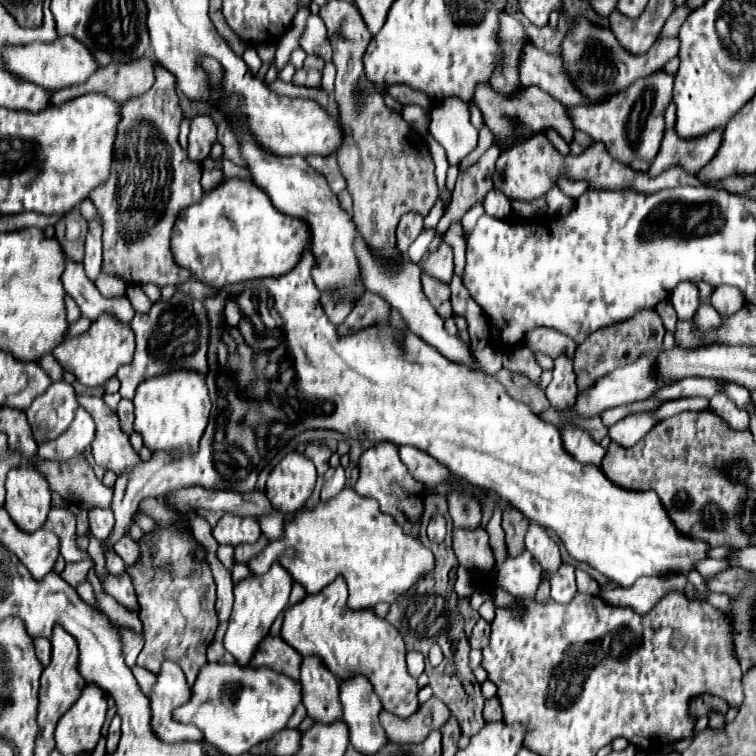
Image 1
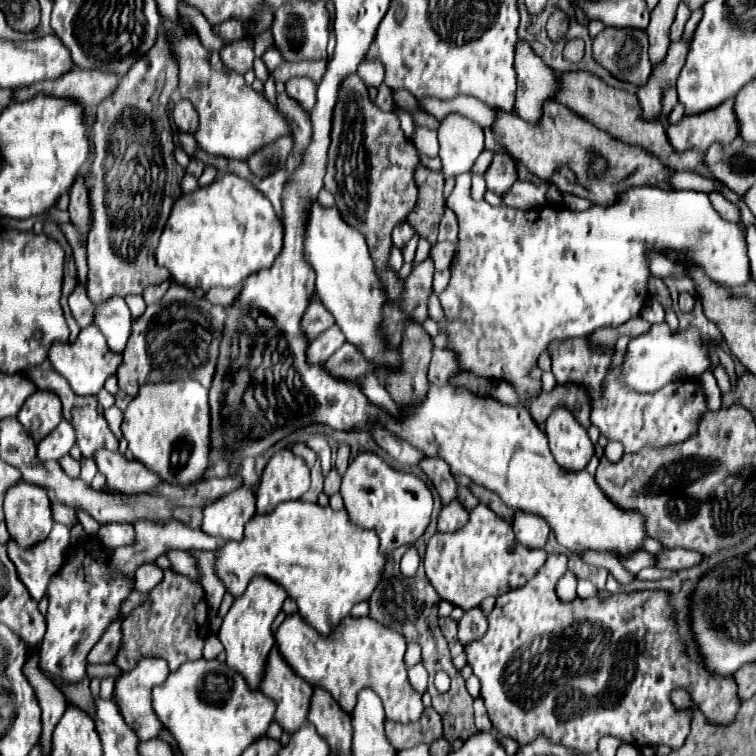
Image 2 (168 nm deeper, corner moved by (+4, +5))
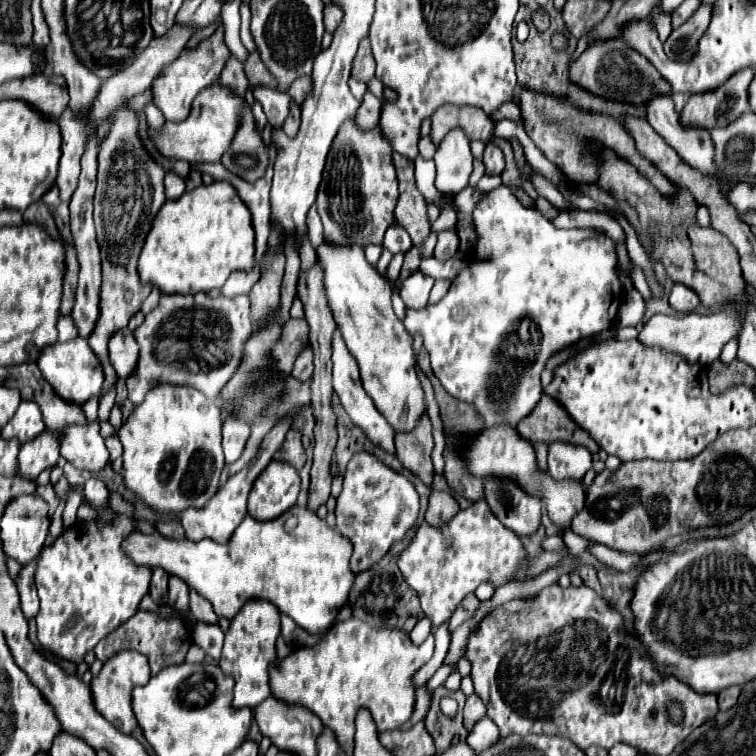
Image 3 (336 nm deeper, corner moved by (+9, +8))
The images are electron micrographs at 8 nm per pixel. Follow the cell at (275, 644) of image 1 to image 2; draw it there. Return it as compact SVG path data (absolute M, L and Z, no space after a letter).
M276 647L270 651L270 663L266 665L260 691L276 703L274 721L282 731L292 735L308 723L312 687L288 669Z

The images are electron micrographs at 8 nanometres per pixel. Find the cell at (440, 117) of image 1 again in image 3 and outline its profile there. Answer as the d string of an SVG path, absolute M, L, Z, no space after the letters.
M453 128L437 146L435 152L437 180L435 186L441 192L459 194L467 188L471 170L473 170L473 154L471 140L463 128Z

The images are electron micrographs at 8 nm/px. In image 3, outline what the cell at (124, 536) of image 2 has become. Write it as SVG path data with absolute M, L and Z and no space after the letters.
M293 506L275 520L265 522L247 516L227 546L211 538L189 542L133 532L125 538L125 554L137 564L159 566L179 576L213 604L217 616L231 620L249 598L265 598L309 634L325 634L331 628L355 582L349 566L353 554L349 538L329 528L315 512L303 506Z

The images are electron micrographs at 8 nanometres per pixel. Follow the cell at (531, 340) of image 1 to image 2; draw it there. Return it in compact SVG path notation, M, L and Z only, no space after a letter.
M574 339L554 343L548 351L552 353L552 373L558 385L574 383L588 393L592 407L592 425L596 425L606 439L622 443L624 453L638 453L646 445L668 447L684 443L686 439L696 435L698 423L708 411L706 395L698 379L670 381L668 385L652 393L640 393L624 385L620 379L622 365L614 367L612 363L616 347L594 345L588 339Z

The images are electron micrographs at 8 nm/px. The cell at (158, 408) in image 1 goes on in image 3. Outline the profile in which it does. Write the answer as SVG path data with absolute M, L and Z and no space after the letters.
M157 384L153 386L143 404L135 406L123 426L117 430L117 436L123 444L123 476L125 486L141 496L151 508L161 510L163 514L179 514L187 508L201 508L219 488L219 474L223 468L223 450L221 450L221 426L223 414L217 404L203 396L191 386L177 384Z

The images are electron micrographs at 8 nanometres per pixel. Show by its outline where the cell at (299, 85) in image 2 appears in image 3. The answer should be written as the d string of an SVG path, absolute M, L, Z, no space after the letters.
M291 100L289 116L287 116L285 124L283 124L283 132L285 132L289 138L293 138L293 136L297 134L297 130L299 130L299 106L297 106L295 100Z

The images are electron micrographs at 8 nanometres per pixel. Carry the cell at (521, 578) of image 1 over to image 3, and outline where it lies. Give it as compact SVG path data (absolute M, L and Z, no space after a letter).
M485 500L473 502L469 508L459 510L447 524L433 528L421 524L415 538L399 556L399 570L407 584L417 590L421 608L433 626L449 622L461 600L475 592L479 584L491 582L495 588L505 586L527 564L527 550L507 526L489 510Z

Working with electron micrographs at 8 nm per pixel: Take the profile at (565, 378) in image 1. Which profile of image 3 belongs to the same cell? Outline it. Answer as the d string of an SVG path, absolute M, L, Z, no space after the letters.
M569 442L549 444L549 474L555 480L581 480L591 468L591 452L583 446L569 446Z

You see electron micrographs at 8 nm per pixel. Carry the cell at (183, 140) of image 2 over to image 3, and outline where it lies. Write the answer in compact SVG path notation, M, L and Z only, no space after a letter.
M149 104L149 106L145 108L145 114L147 114L147 122L149 122L151 128L161 130L161 126L165 126L165 116L163 116L153 104Z

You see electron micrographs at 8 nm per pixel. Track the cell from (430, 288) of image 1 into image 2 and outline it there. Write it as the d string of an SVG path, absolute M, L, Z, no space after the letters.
M428 257L420 265L412 269L408 279L404 281L404 291L394 301L388 301L384 305L384 329L388 333L390 345L398 345L402 341L402 329L404 321L410 317L416 323L424 321L428 317L426 313L426 301L432 293L432 275L434 275L434 263Z

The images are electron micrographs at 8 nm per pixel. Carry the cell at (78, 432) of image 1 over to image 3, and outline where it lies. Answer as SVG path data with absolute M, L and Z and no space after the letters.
M43 430L33 442L25 442L19 452L19 472L27 480L35 480L45 468L57 464L59 458L59 438Z

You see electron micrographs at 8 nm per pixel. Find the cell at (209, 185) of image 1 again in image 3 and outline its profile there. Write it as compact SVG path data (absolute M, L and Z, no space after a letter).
M173 170L167 172L165 176L165 194L169 200L179 198L185 192L185 180L181 176L177 176Z

